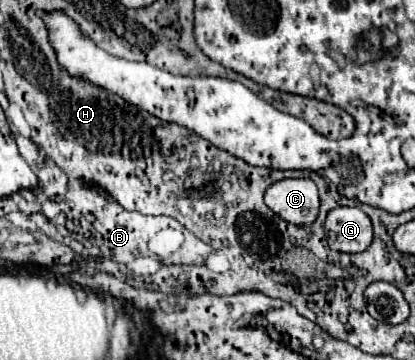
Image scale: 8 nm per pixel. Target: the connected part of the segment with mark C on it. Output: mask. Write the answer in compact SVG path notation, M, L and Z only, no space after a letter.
M283 179L265 191L265 205L293 225L311 225L319 215L319 193L311 179Z

